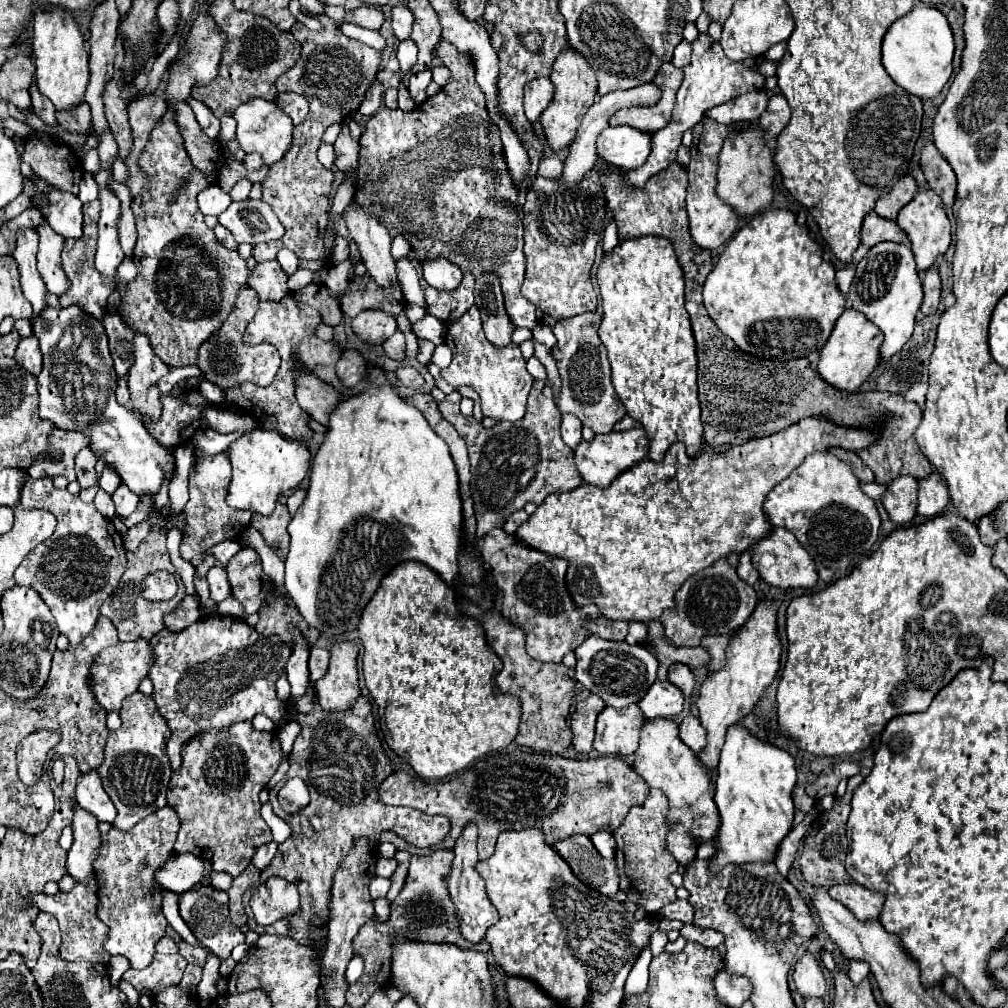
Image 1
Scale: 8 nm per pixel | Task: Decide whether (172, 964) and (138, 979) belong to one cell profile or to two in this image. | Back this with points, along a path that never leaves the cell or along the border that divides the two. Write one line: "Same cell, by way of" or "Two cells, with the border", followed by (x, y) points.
Same cell, by way of (149, 979)

